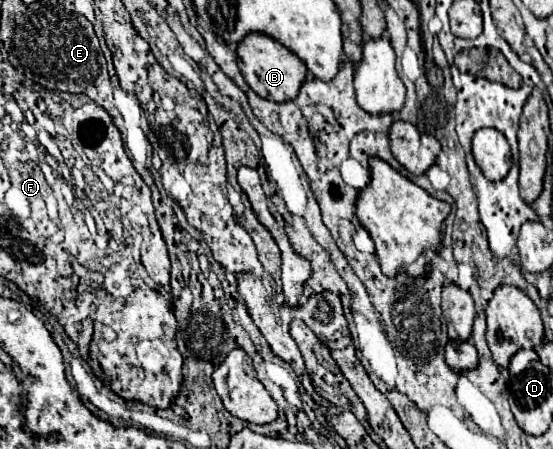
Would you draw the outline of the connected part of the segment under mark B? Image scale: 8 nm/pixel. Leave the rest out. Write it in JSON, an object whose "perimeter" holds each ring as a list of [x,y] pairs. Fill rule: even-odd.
{"perimeter":[[[260,32],[246,34],[240,40],[236,52],[238,52],[238,68],[244,76],[244,80],[262,98],[276,100],[276,102],[294,98],[298,94],[302,82],[306,80],[306,72],[308,72],[306,64],[294,52],[290,52],[284,44],[280,44],[278,40],[274,40],[266,34],[260,34]]]}

